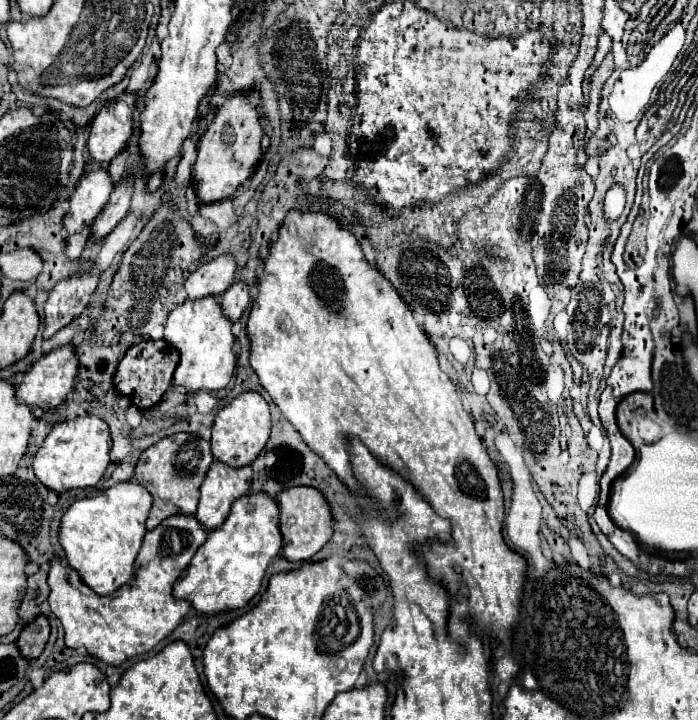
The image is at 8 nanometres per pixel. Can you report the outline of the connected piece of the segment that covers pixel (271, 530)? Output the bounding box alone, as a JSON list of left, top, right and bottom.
[174,490,284,614]

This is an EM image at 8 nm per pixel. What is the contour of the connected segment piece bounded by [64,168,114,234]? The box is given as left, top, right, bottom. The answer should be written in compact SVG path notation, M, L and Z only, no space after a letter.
M98 168L90 174L84 174L70 196L70 210L64 218L64 228L74 234L80 232L84 226L90 226L108 202L112 188L114 182L106 168Z

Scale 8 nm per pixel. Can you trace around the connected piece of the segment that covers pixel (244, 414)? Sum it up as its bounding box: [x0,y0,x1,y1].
[210,392,270,466]

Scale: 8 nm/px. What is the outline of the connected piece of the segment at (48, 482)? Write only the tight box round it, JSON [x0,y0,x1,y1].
[32,414,112,492]

